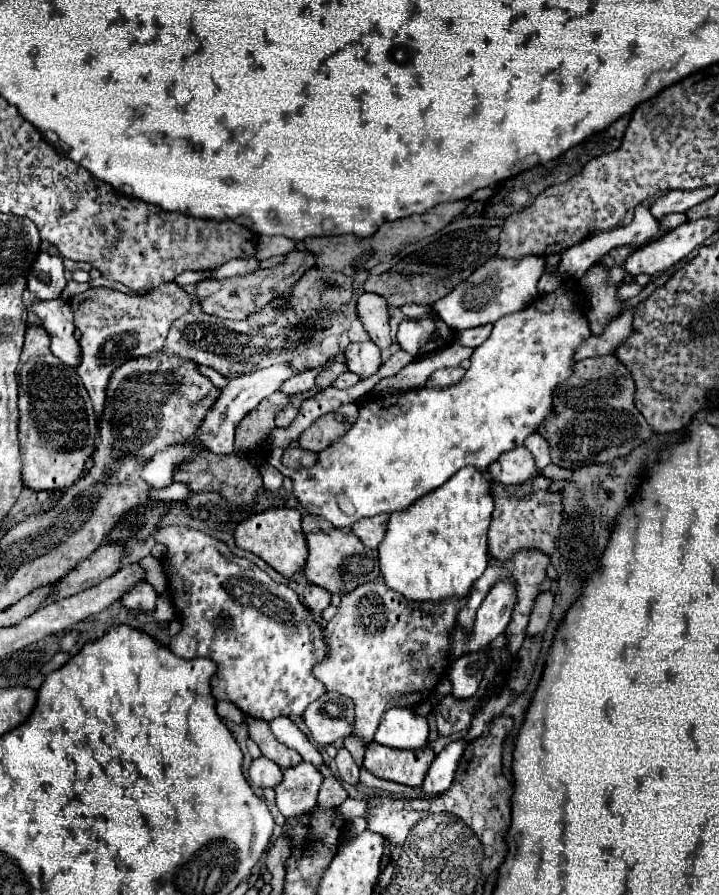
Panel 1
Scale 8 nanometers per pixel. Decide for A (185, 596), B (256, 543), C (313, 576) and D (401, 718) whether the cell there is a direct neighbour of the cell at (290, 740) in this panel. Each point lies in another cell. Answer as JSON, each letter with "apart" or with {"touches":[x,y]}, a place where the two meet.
{"A":{"touches":[277,716]},"B":"apart","C":"apart","D":"apart"}

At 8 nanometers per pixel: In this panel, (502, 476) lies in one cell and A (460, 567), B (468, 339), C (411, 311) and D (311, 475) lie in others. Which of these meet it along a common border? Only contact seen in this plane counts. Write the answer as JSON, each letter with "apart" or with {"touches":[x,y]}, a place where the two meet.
{"A":{"touches":[488,477]},"B":"apart","C":"apart","D":{"touches":[503,452]}}

